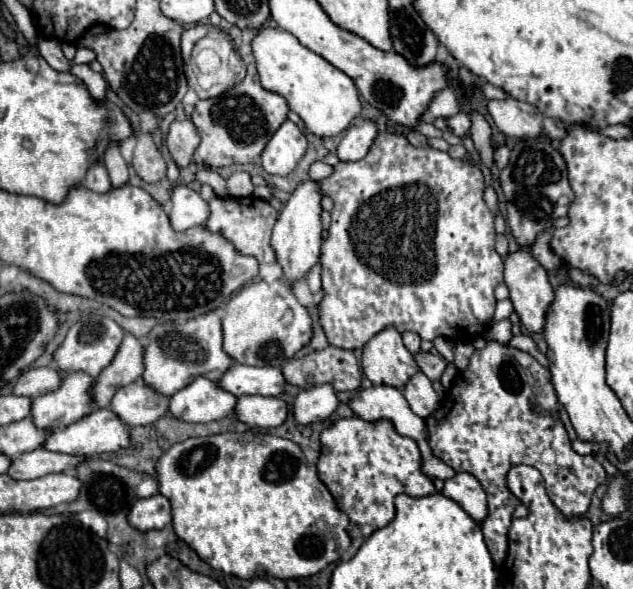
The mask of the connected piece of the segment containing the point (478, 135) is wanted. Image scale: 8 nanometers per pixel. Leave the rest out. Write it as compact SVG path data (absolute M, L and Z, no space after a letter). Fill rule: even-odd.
M473 113L471 115L471 139L475 143L475 149L481 155L483 165L491 167L493 165L493 147L491 147L491 129L489 123L483 119L483 115Z

